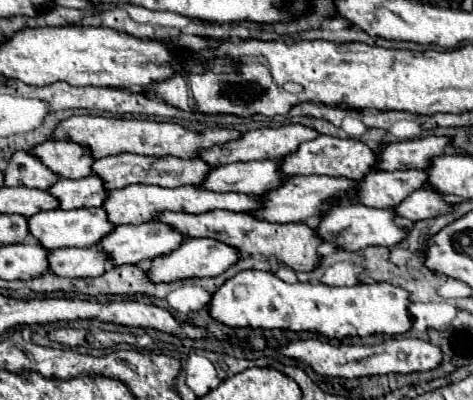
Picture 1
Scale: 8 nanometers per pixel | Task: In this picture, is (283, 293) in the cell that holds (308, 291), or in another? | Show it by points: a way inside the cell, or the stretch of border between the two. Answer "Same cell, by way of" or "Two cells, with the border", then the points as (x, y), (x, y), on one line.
Same cell, by way of (295, 292)

